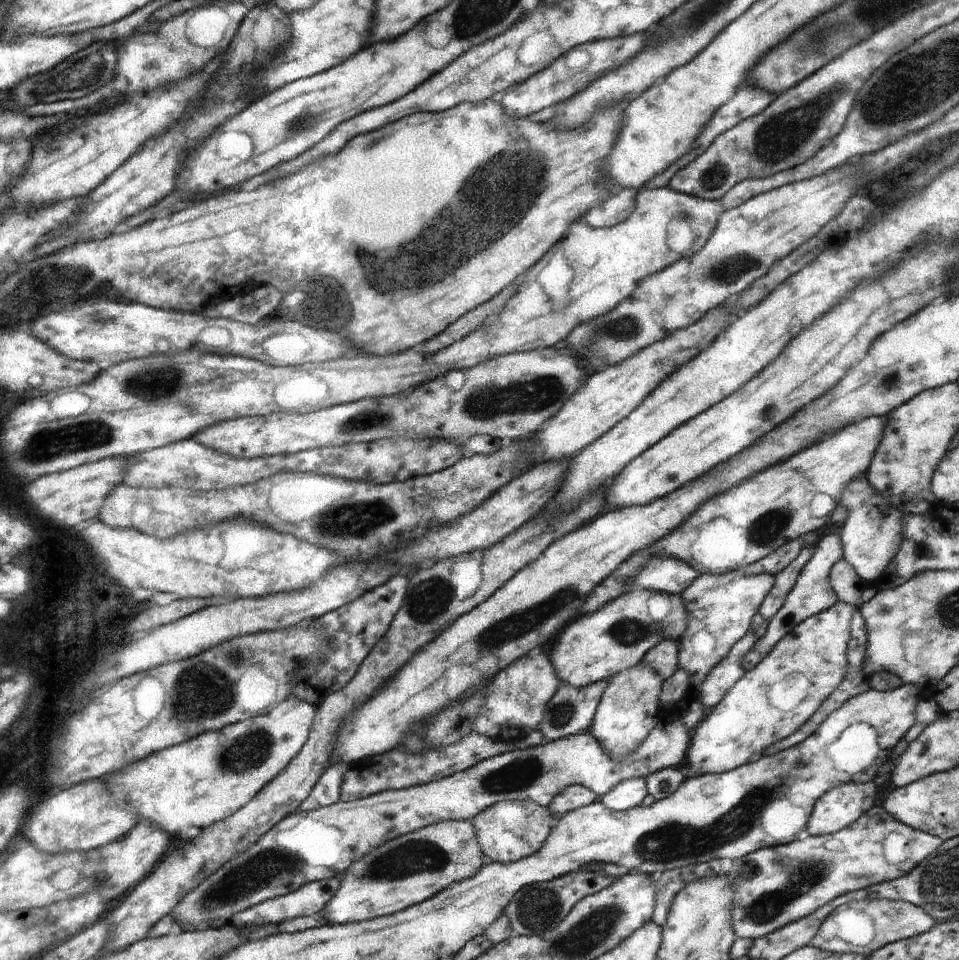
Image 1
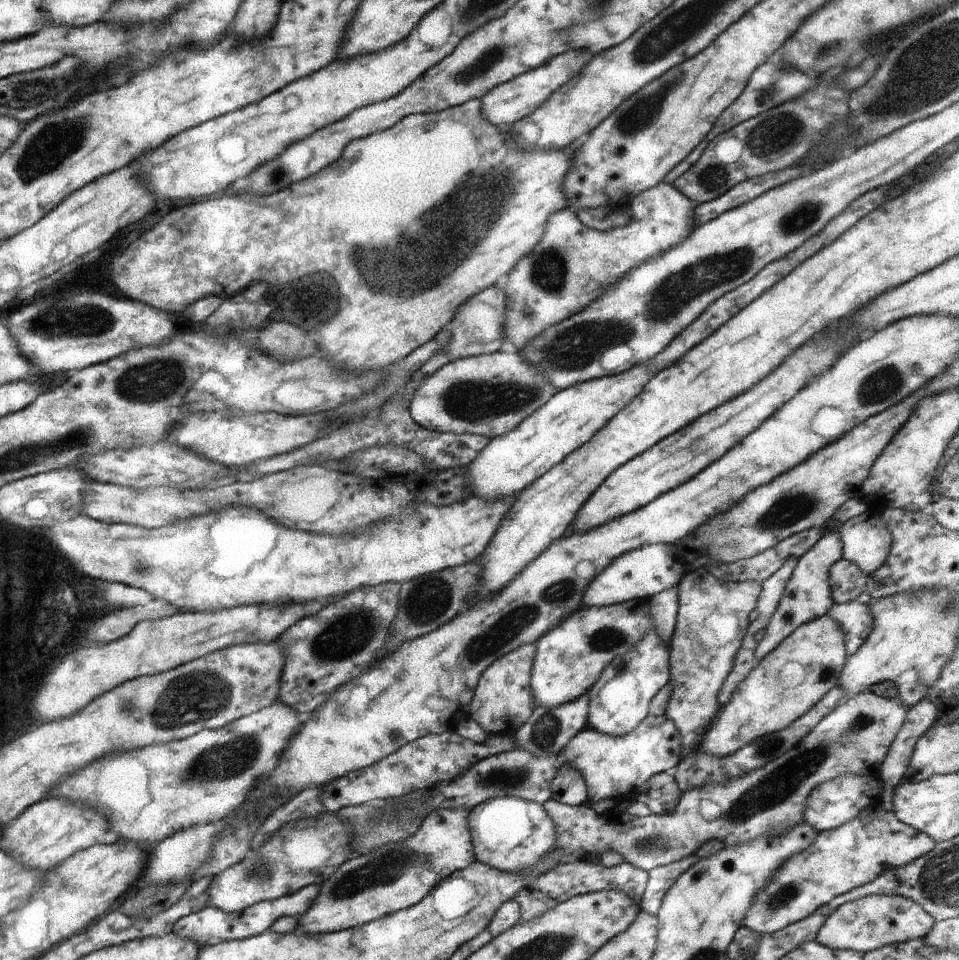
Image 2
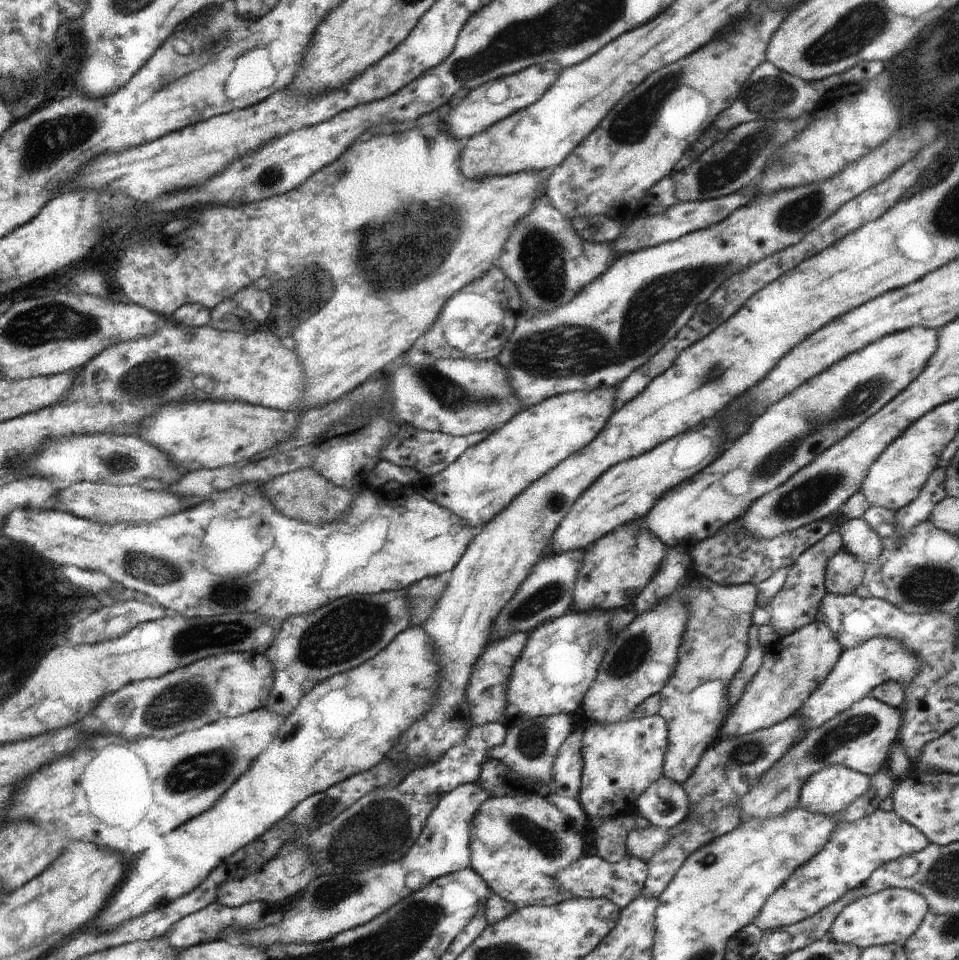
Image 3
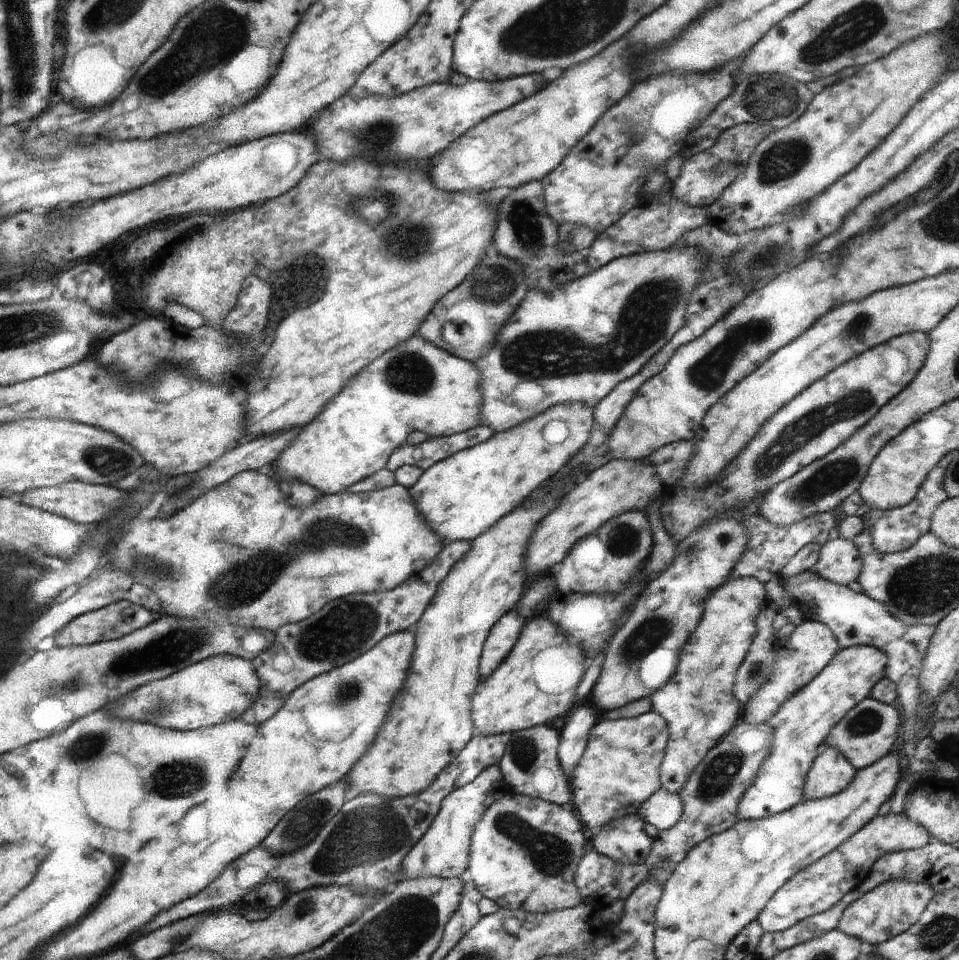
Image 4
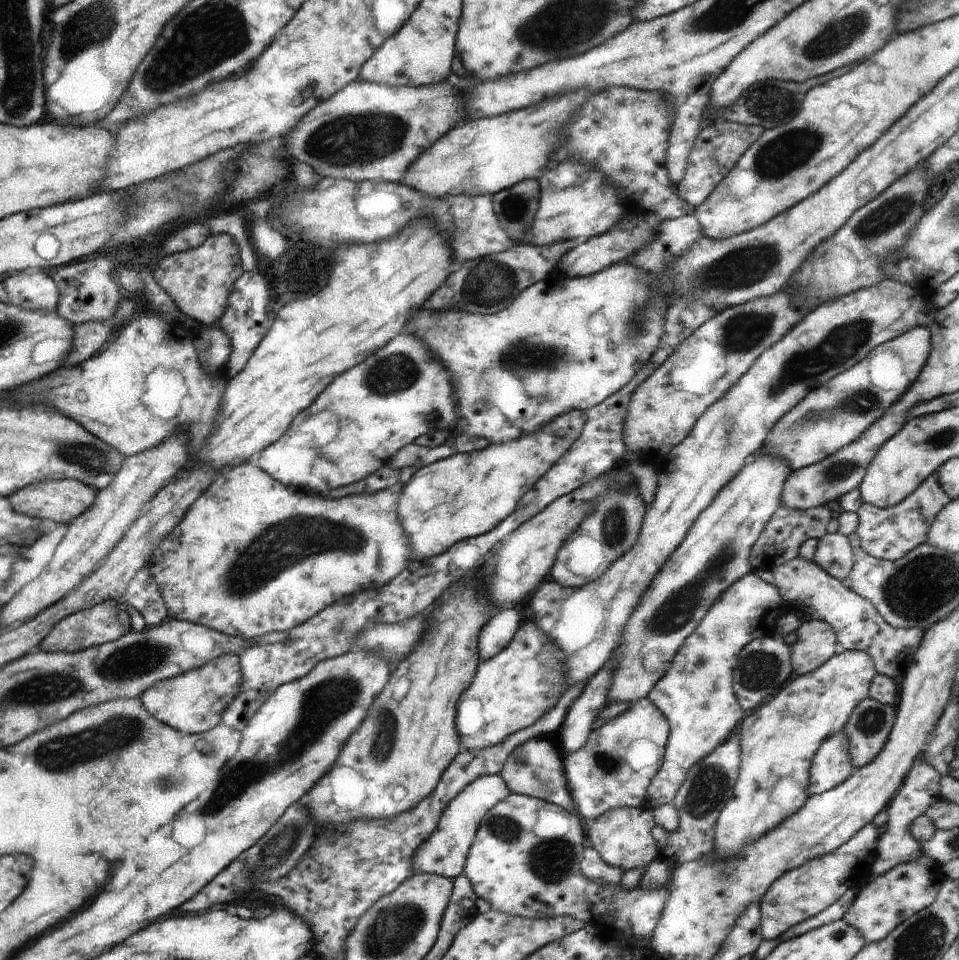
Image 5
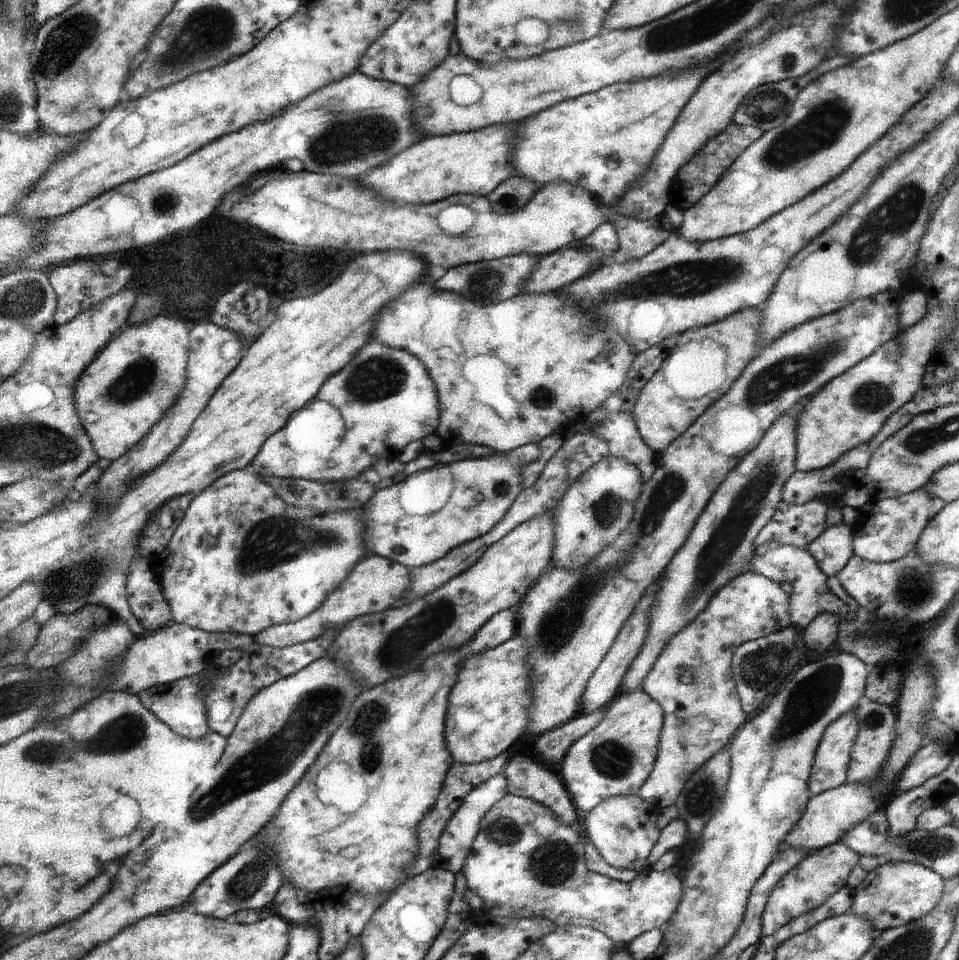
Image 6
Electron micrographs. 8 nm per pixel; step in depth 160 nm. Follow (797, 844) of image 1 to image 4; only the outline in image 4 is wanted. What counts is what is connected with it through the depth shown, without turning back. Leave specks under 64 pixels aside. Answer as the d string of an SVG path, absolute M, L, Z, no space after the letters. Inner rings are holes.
M890 812L886 816L876 815L838 848L796 872L768 900L757 920L765 933L784 932L801 920L832 908L842 896L867 879L873 864L881 855L926 847L928 842L930 834L926 828L905 814L895 815Z

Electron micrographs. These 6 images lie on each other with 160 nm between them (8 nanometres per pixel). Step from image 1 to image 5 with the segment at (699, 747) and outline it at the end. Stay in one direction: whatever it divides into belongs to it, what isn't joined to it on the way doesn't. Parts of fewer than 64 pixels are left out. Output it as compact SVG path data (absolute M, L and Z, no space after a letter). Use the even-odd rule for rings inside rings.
M825 621L804 622L796 631L798 641L791 646L794 675L816 671L835 656L837 635Z

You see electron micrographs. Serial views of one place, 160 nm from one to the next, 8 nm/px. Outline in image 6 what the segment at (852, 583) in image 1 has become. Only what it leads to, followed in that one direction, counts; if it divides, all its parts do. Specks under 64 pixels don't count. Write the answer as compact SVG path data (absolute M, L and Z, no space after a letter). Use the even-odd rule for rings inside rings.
M841 522L827 528L808 544L807 550L826 576L836 576L853 556L853 530Z

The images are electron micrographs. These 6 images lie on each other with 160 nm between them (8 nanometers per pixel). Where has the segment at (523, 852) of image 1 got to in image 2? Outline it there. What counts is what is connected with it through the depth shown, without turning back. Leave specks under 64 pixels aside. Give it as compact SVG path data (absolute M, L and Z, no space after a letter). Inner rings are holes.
M496 797L468 813L475 860L501 871L518 872L539 865L555 847L553 820L543 805L518 797Z

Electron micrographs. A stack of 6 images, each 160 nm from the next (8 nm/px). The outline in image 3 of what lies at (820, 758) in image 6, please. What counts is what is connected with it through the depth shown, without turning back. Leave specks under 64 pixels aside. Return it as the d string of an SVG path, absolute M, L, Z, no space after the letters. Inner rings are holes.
M828 764L804 782L800 788L798 806L830 818L840 818L842 808L864 796L868 788L868 775L842 764Z

